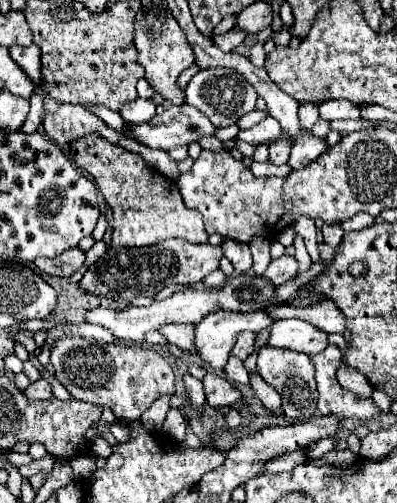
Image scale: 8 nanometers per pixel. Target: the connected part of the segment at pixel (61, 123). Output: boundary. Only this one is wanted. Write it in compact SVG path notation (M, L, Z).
M45 98L43 108L45 108L43 128L47 138L55 144L71 144L73 140L91 132L101 134L101 130L97 130L101 120L95 114L87 112L83 106L63 104Z

